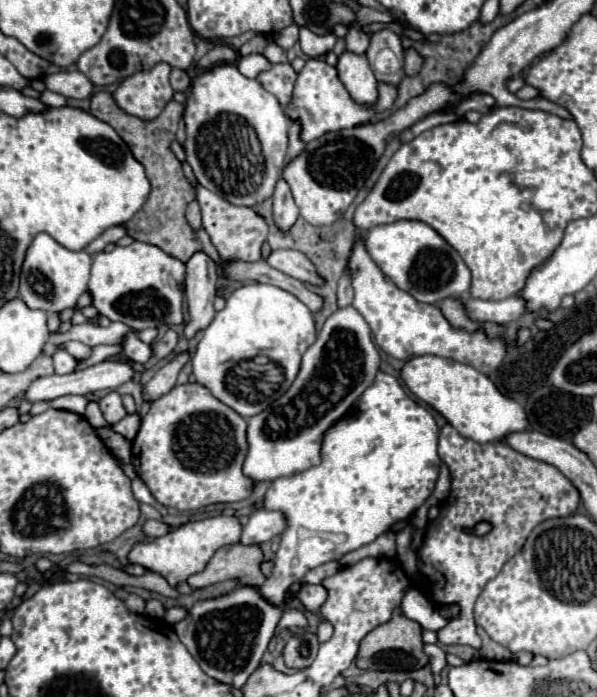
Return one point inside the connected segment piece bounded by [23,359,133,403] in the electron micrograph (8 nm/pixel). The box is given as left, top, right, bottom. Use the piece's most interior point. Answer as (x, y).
(106, 376)

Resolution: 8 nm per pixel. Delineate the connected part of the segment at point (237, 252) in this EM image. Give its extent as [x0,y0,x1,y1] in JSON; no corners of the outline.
[195,183,267,263]

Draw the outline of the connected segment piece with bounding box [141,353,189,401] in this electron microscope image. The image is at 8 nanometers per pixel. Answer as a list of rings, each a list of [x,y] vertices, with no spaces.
[[[181,353],[181,355],[173,357],[169,363],[165,363],[165,365],[155,373],[155,377],[153,377],[149,383],[143,385],[143,389],[141,389],[143,399],[145,399],[145,401],[155,401],[155,399],[159,399],[161,395],[169,393],[169,391],[173,389],[175,381],[177,381],[177,375],[179,375],[181,367],[187,363],[187,359],[189,359],[189,355],[187,355],[187,353]]]

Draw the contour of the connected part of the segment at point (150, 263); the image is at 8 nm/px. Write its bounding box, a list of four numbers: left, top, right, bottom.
[87,241,185,331]

